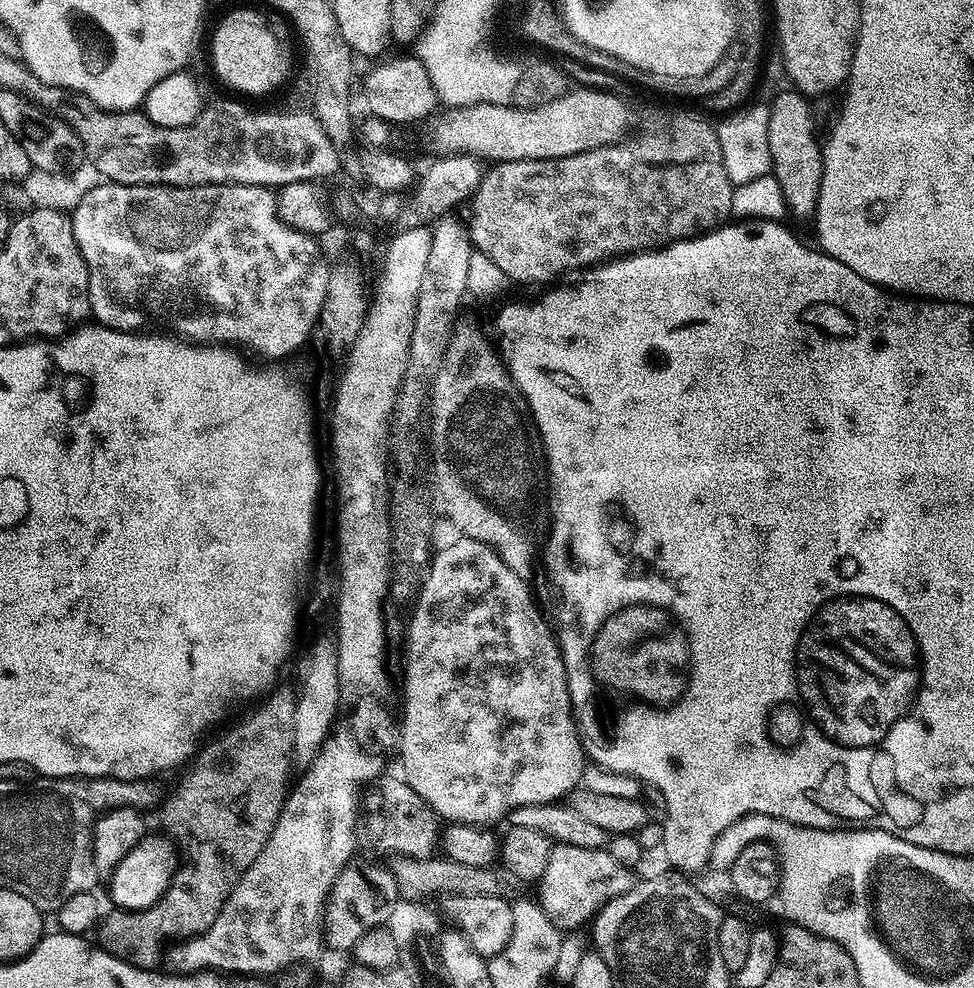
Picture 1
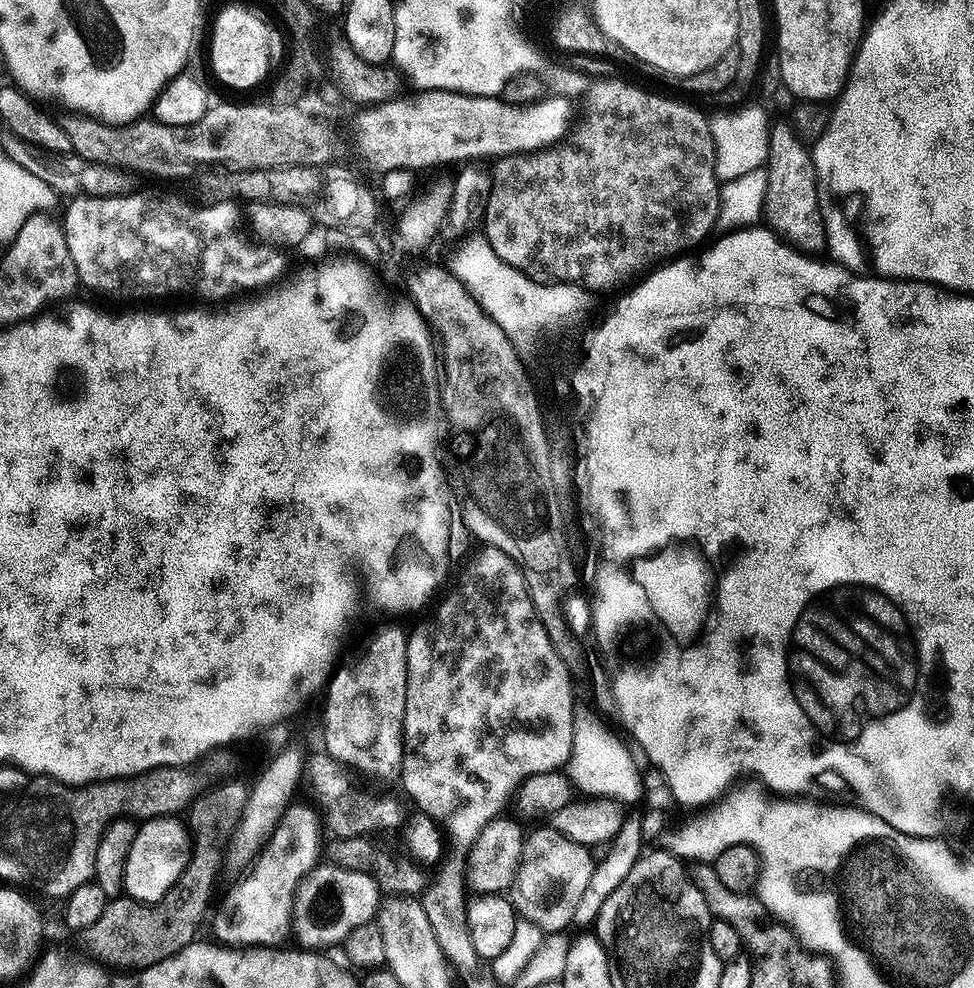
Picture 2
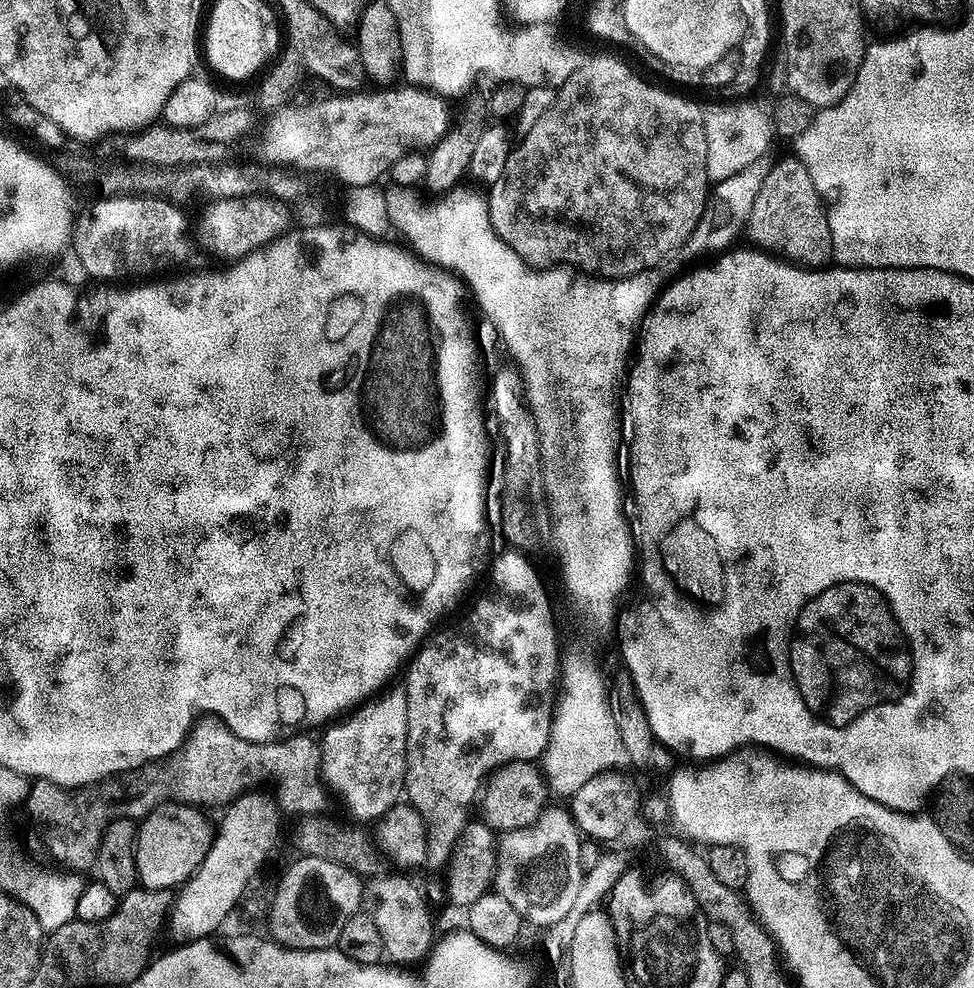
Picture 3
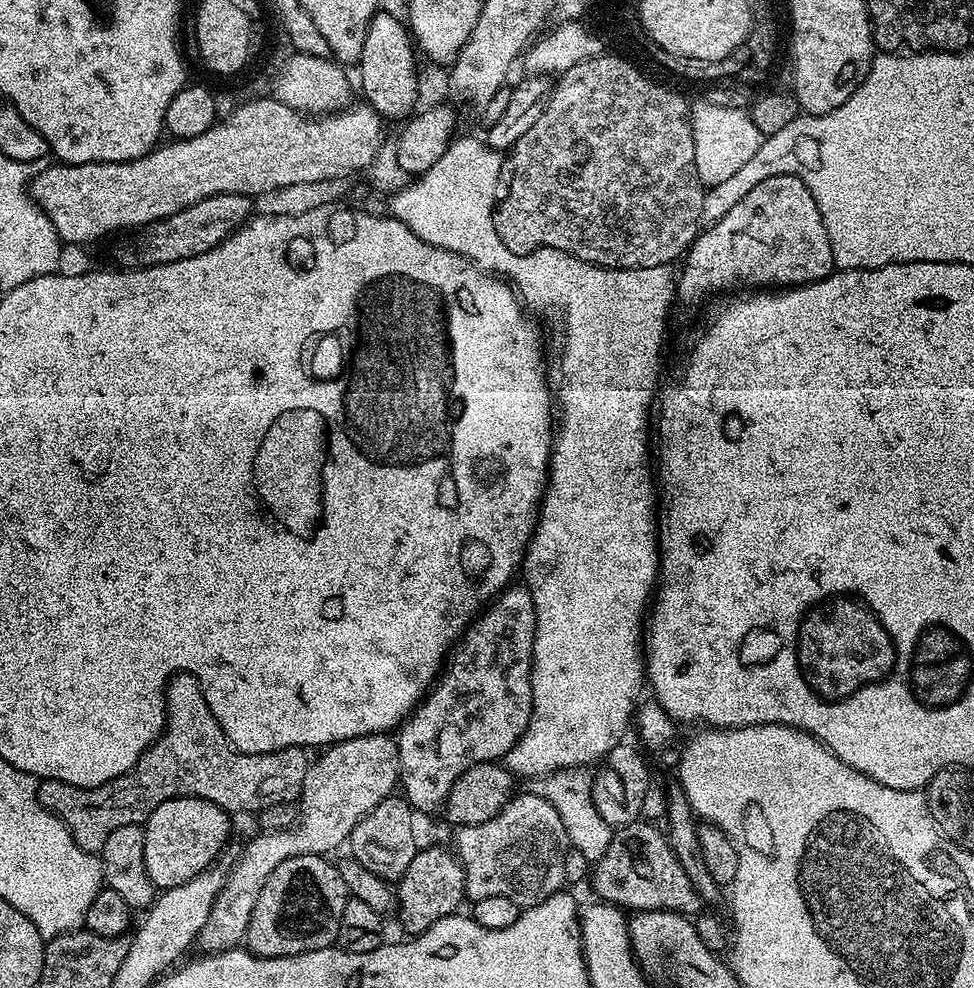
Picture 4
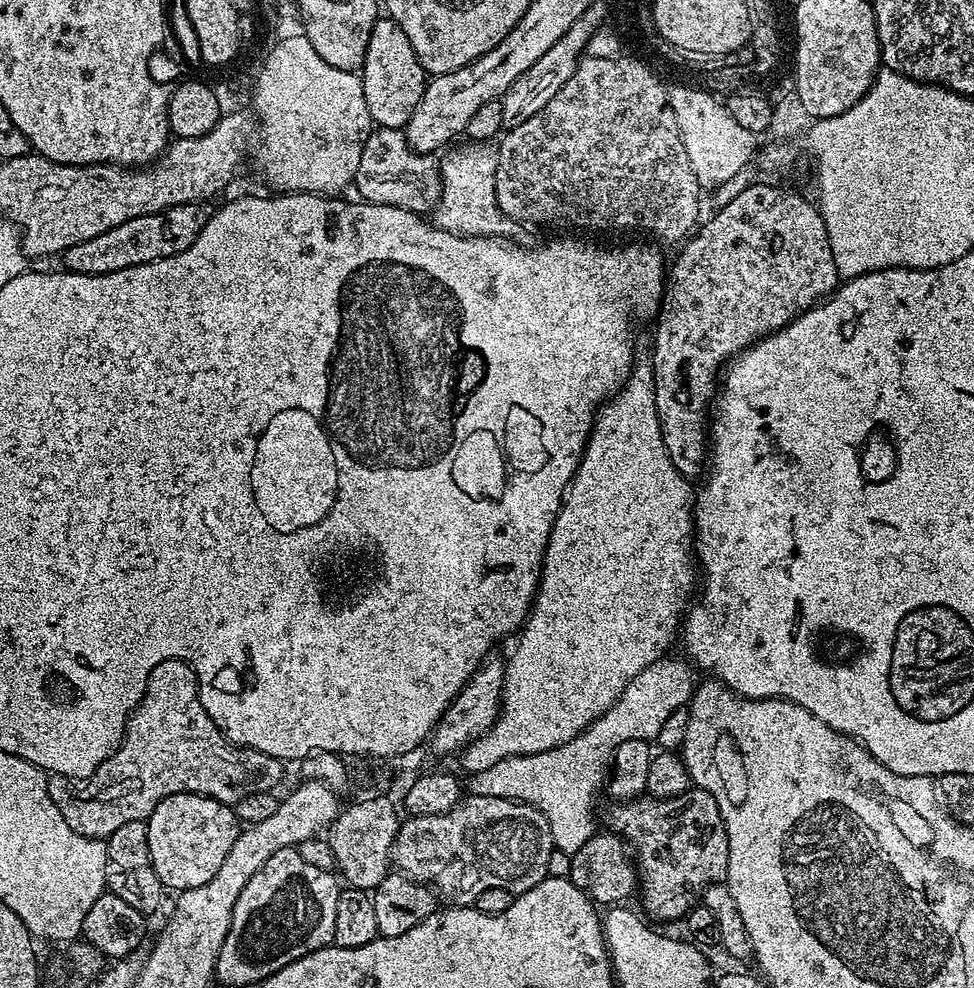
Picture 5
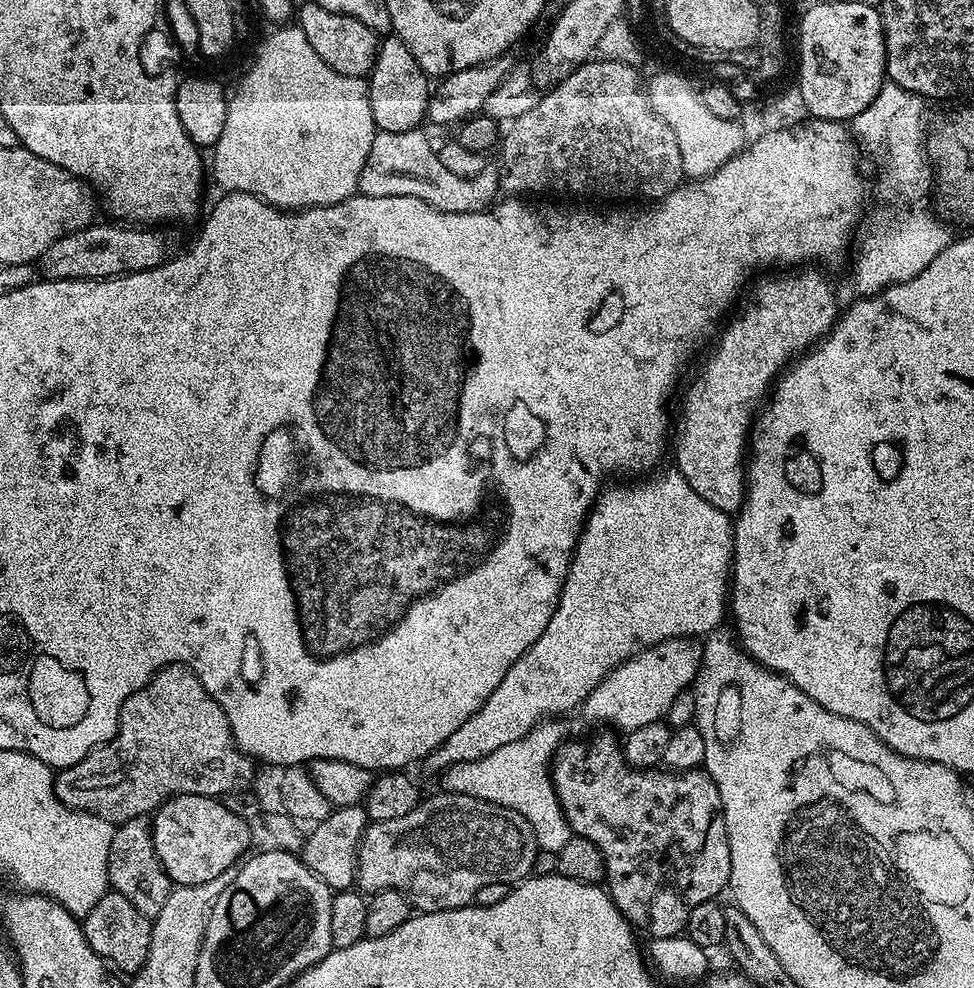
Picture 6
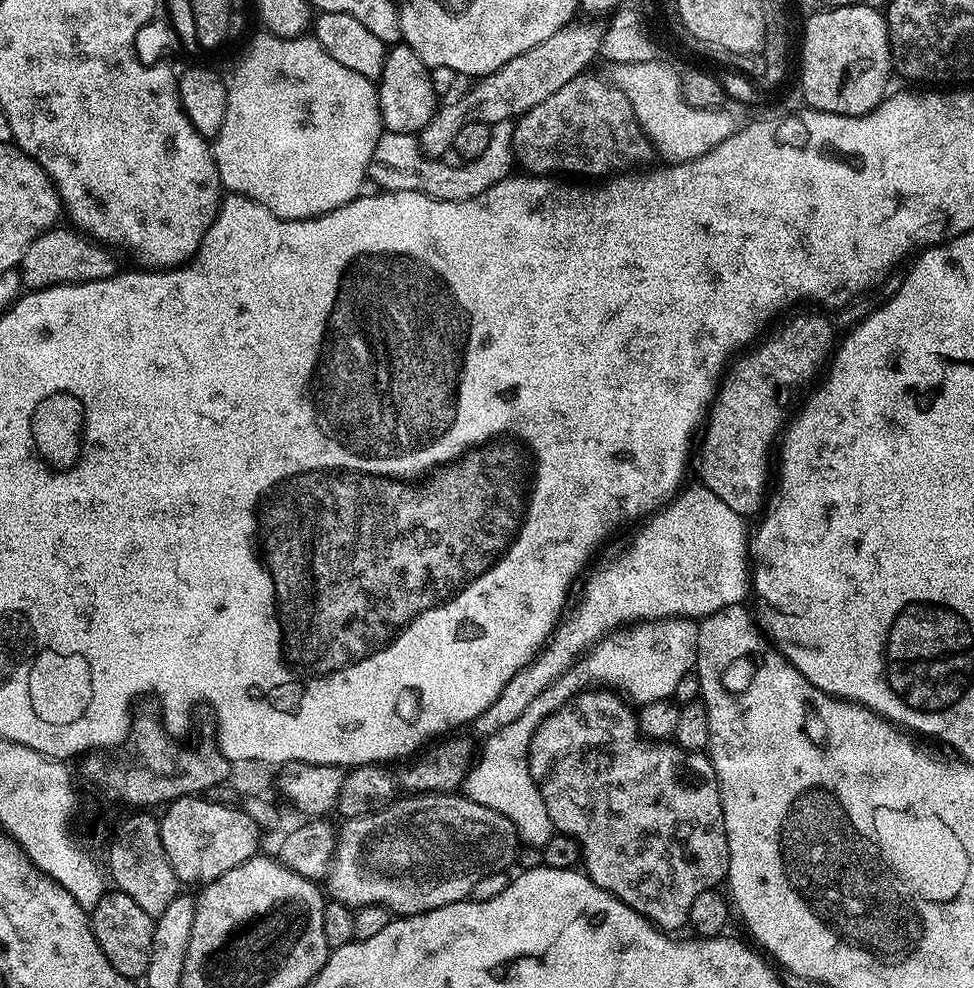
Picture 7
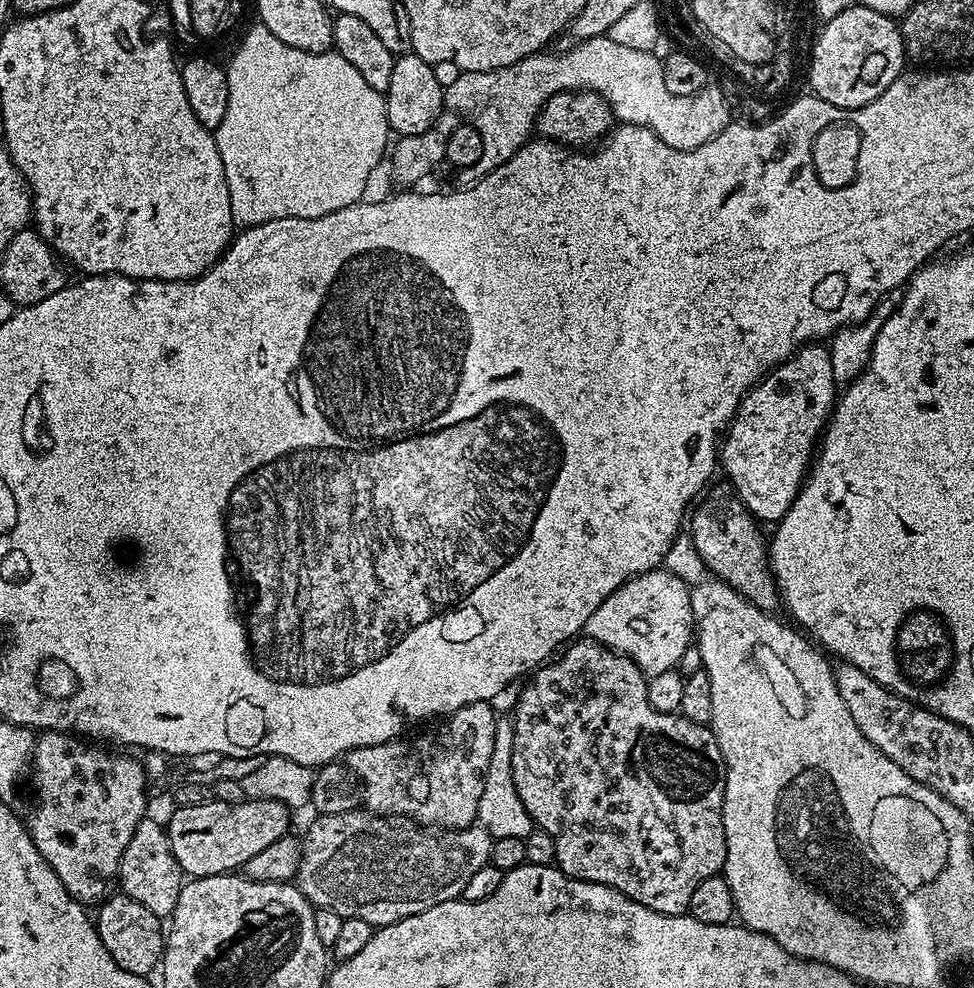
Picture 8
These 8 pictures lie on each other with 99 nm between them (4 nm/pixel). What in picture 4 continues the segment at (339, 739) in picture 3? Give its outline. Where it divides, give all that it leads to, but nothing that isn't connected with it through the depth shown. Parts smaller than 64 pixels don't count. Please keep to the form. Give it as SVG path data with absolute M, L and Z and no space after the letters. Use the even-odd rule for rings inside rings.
M381 734L378 736L359 736L353 740L343 740L340 744L334 744L325 747L323 751L319 753L320 756L315 757L314 762L309 763L308 773L306 774L306 782L304 783L304 791L301 792L298 801L299 819L296 821L294 827L282 829L279 832L261 831L260 836L256 836L248 845L244 848L244 853L240 856L240 861L236 865L231 865L228 879L225 880L222 890L216 895L216 901L214 906L210 910L210 918L206 918L206 926L202 926L200 935L198 937L198 948L199 951L204 954L211 954L213 952L224 952L227 948L235 948L247 937L248 926L250 924L250 918L254 914L254 902L258 902L258 894L262 894L262 886L266 886L266 878L270 878L270 874L274 874L274 866L282 866L282 862L286 862L286 858L298 858L299 856L310 856L313 854L332 854L336 847L340 843L347 841L352 835L354 826L358 826L358 822L366 814L370 814L370 810L377 808L380 803L386 799L387 796L393 795L397 791L398 785L400 784L400 745L391 735Z

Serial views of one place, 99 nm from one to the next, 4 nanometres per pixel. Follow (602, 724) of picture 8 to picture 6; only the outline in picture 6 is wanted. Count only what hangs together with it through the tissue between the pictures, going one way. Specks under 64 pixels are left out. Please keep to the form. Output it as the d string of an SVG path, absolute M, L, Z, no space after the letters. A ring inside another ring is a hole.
M611 731L600 732L597 736L592 736L583 744L580 740L572 740L561 743L556 749L556 755L552 757L550 771L552 773L552 785L556 791L558 802L564 811L564 817L572 827L575 835L582 838L590 838L594 846L604 859L604 880L606 881L606 891L616 904L616 908L624 915L633 929L642 931L648 938L661 940L667 936L681 935L687 929L690 910L694 906L702 906L702 902L716 900L719 892L729 887L730 878L730 842L726 834L726 822L724 821L724 811L722 810L722 798L718 794L718 786L709 778L707 772L703 770L663 770L659 767L653 768L634 768L628 763L624 756L624 750L619 739L615 740L611 736Z

